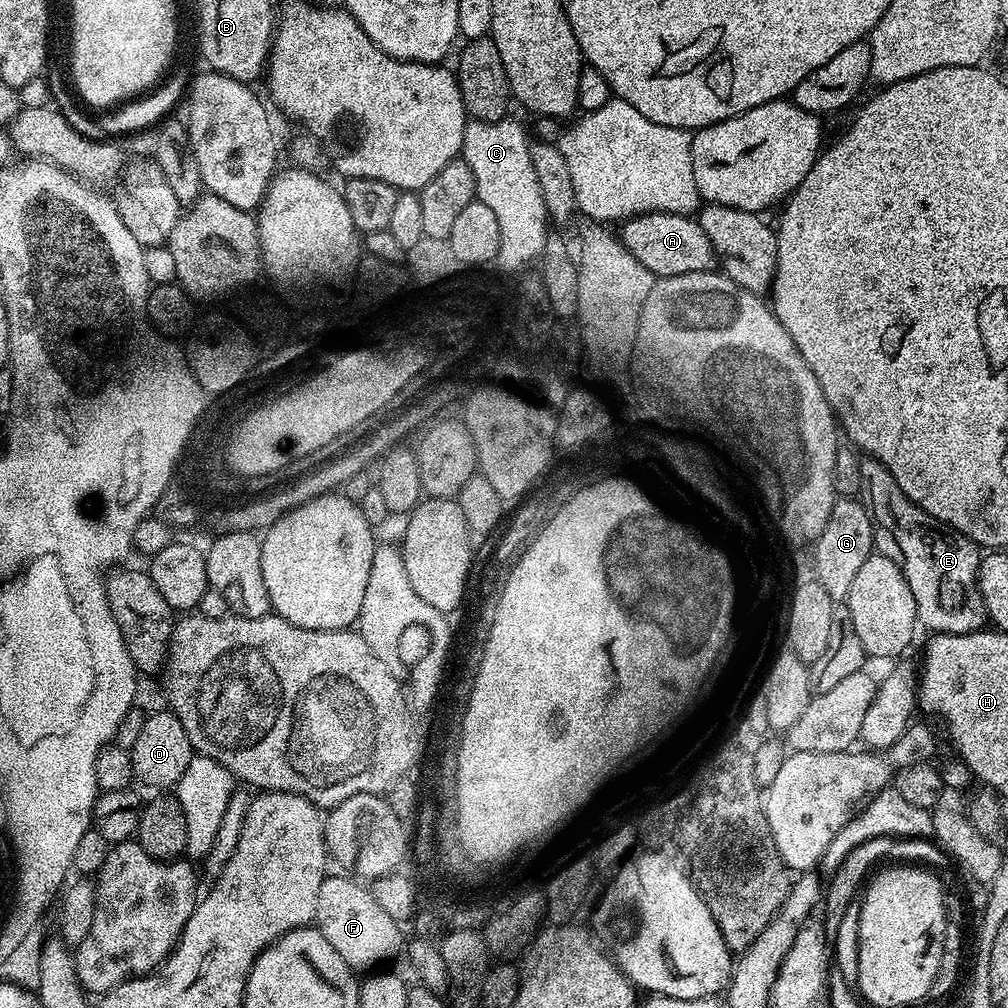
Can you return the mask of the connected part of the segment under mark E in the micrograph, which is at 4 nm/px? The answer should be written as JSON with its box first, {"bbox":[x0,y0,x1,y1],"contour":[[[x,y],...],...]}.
{"bbox":[861,458,989,634],"contour":[[[875,458],[861,459],[863,495],[872,513],[874,548],[890,558],[902,570],[914,594],[916,619],[929,628],[929,633],[970,634],[979,632],[989,623],[988,611],[976,585],[976,568],[980,565],[982,549],[979,544],[954,530],[943,520],[926,514],[912,503],[898,486],[894,474]]]}

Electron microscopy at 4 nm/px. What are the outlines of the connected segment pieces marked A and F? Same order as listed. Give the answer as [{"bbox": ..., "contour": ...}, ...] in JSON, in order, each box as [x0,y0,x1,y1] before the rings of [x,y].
[{"bbox":[618,212,718,278],"contour":[[[643,212],[639,216],[630,216],[623,221],[618,236],[630,253],[646,265],[656,278],[661,276],[677,276],[686,272],[706,272],[717,263],[718,252],[713,247],[712,237],[700,225],[699,219],[691,215],[679,216],[673,212]]]},{"bbox":[315,874,405,970],"contour":[[[348,874],[340,875],[344,876],[325,875],[322,886],[318,886],[315,927],[320,929],[326,942],[338,950],[342,962],[349,964],[353,970],[372,970],[387,965],[384,963],[398,954],[400,956],[405,947],[405,937],[400,937],[401,925],[390,918],[378,902],[374,902],[374,894],[359,879]]]}]

